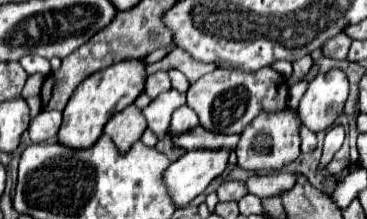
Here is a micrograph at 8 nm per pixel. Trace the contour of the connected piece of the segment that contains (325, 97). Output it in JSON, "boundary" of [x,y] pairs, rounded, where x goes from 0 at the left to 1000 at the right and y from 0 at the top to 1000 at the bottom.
{"boundary":[[[905,315],[894,333],[866,333],[812,479],[812,525],[823,571],[845,598],[872,607],[910,571],[910,553],[937,507],[948,443],[948,361],[937,324]]]}

